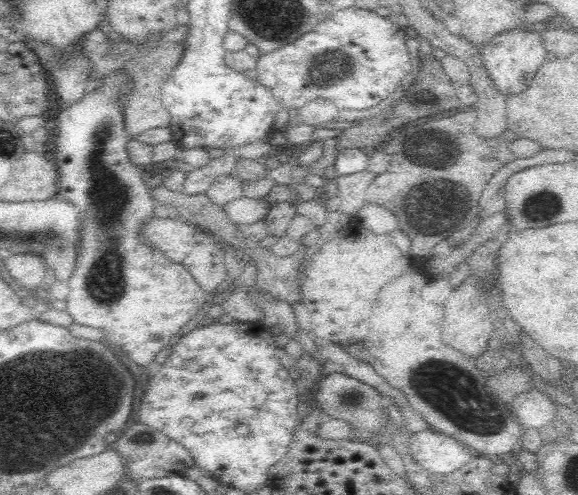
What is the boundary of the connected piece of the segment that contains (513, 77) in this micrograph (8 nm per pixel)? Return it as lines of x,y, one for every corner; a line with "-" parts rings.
522,28
504,30
494,35
488,44
480,47
487,73
503,95
518,94
530,86
538,66
544,62
548,53
540,34
538,31

